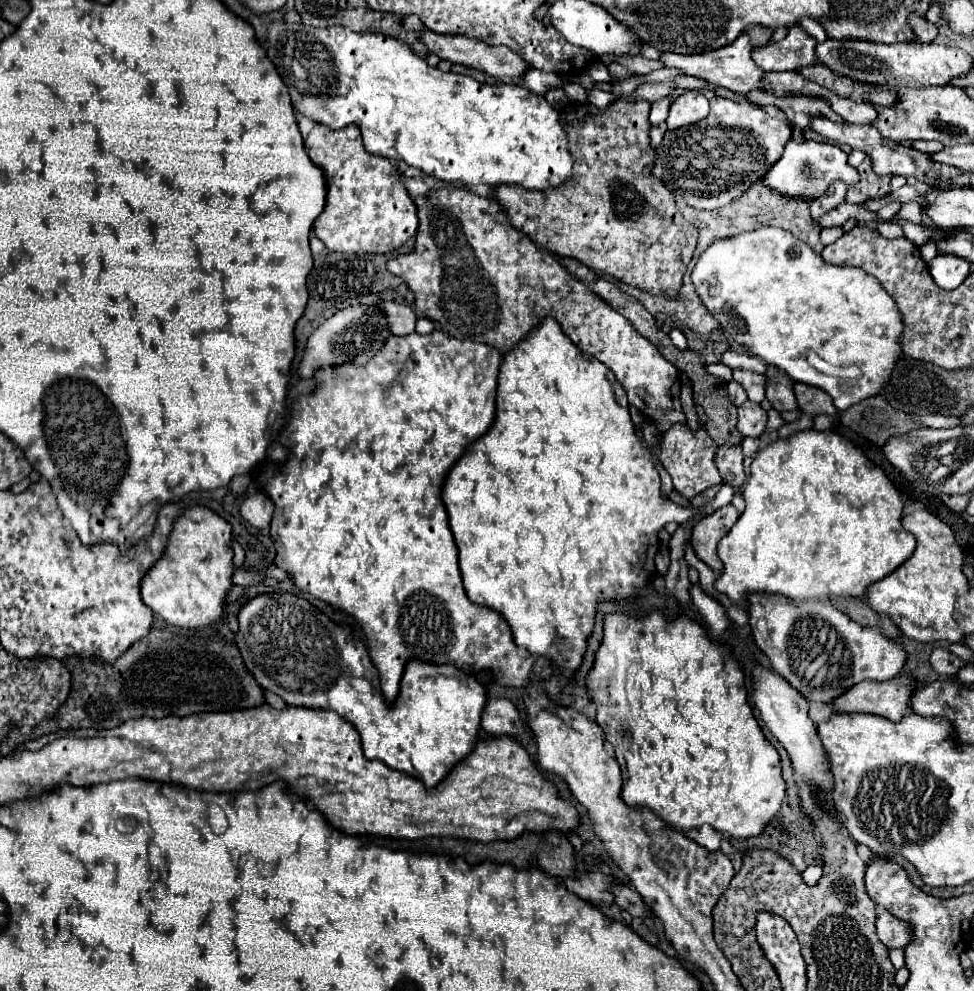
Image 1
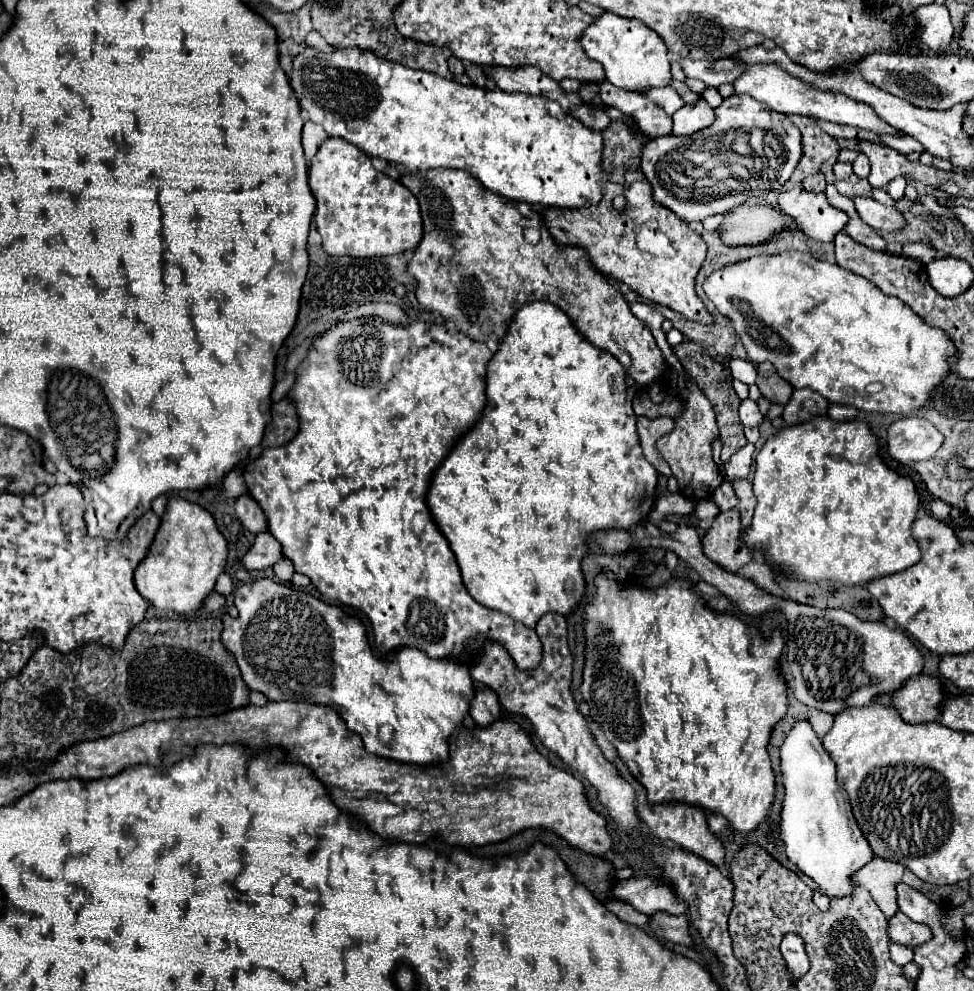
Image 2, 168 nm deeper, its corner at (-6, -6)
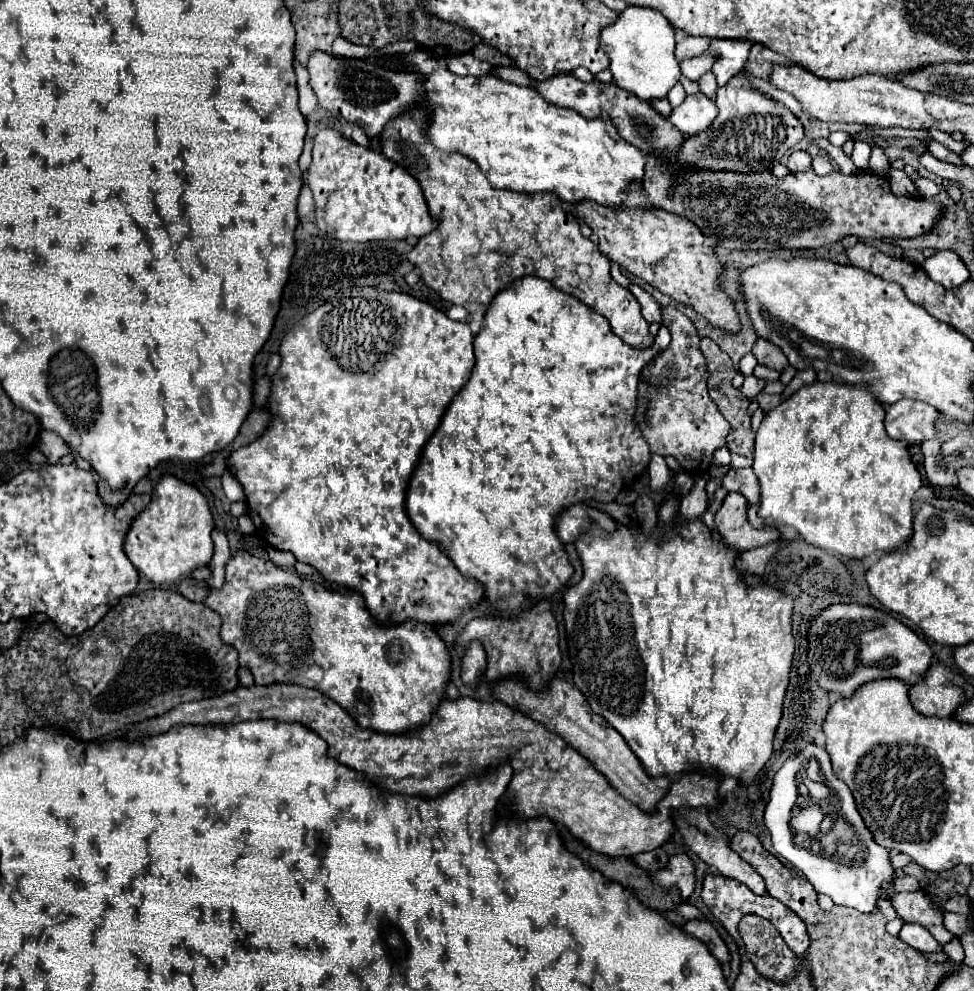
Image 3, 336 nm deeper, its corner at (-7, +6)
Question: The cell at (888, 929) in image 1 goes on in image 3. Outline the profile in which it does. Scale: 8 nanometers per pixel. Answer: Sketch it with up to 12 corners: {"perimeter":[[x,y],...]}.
{"perimeter":[[922,889],[896,893],[892,905],[904,923],[920,923],[936,941],[954,935],[942,923],[942,911]]}

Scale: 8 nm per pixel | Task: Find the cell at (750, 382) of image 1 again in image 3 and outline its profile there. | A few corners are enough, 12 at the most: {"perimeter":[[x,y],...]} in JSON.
{"perimeter":[[757,365],[753,375],[764,380],[778,380],[774,369]]}

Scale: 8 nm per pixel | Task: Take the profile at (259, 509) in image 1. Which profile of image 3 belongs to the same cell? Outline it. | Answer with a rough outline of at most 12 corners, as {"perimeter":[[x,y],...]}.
{"perimeter":[[228,471],[222,487],[230,501],[244,501],[240,483]]}

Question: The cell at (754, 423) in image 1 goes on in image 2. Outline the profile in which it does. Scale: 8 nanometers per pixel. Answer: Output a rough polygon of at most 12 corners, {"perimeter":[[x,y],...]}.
{"perimeter":[[745,399],[739,407],[743,427],[759,427],[763,413],[755,401]]}

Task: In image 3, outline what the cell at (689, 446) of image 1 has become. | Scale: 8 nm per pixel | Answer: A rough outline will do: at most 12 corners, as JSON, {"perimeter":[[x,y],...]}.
{"perimeter":[[662,307],[672,341],[640,371],[634,423],[688,475],[730,423],[708,395],[694,323]]}

